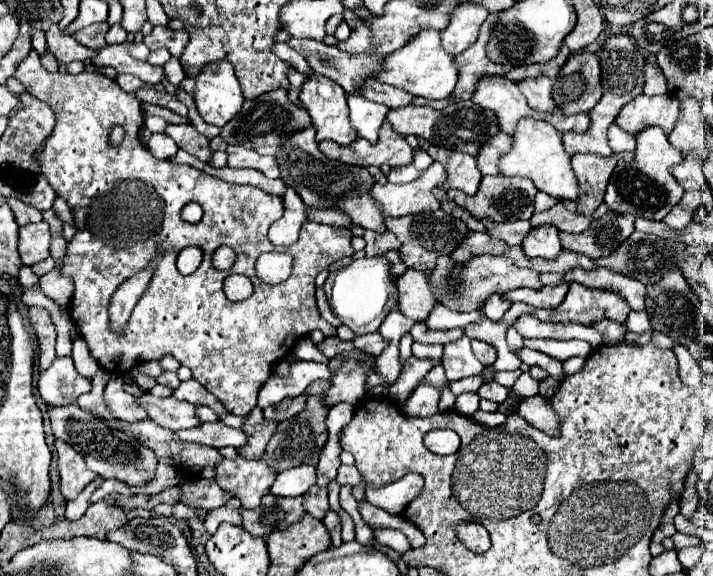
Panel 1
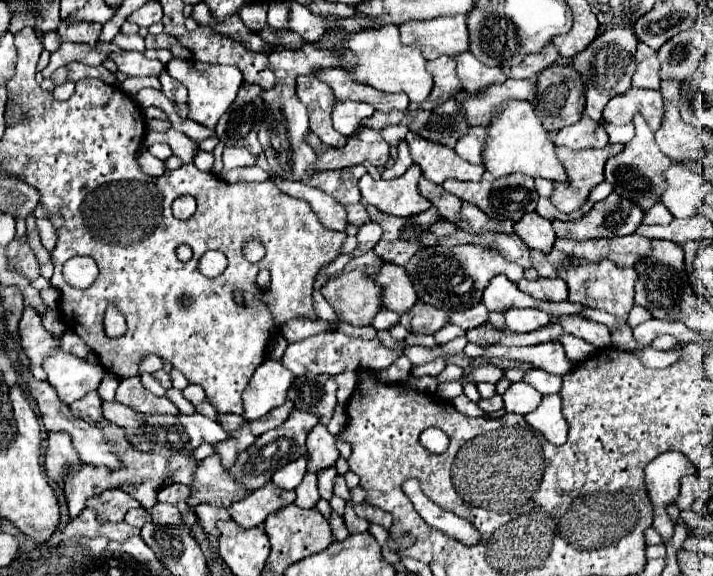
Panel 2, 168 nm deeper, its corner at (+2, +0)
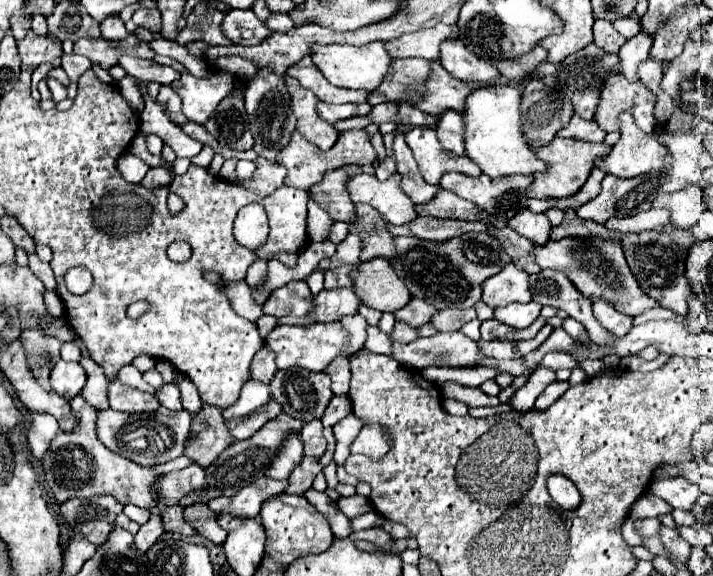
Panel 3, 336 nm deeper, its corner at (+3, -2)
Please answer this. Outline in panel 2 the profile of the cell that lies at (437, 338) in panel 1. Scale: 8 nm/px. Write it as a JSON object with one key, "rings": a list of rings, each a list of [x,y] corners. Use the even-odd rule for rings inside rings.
{"rings":[[[424,302],[414,304],[410,310],[410,330],[414,334],[434,334],[448,324],[448,312],[432,308]]]}

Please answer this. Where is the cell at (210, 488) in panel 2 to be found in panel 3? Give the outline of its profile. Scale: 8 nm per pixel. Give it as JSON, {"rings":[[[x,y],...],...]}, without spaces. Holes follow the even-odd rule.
{"rings":[[[189,464],[187,468],[179,470],[179,472],[169,472],[169,474],[161,476],[153,484],[153,488],[155,488],[159,500],[165,500],[165,504],[173,506],[185,494],[189,494],[193,490],[199,490],[199,488],[207,488],[205,470],[197,464]]]}

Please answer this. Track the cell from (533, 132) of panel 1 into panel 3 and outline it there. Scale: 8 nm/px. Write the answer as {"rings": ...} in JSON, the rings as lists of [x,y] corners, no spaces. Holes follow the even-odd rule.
{"rings":[[[509,84],[481,86],[471,92],[465,100],[465,156],[471,158],[487,176],[509,176],[509,174],[535,174],[545,170],[545,162],[535,156],[527,146],[519,116],[521,92]]]}

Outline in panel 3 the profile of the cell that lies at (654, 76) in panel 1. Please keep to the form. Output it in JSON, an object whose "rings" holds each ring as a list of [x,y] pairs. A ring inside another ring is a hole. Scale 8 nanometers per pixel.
{"rings":[[[639,32],[631,40],[627,40],[621,50],[621,74],[629,80],[637,80],[637,64],[649,56],[649,48],[653,46],[653,36],[645,36],[645,32]]]}

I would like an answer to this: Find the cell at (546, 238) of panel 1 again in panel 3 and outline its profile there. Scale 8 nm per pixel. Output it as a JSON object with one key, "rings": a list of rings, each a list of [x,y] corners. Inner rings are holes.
{"rings":[[[521,208],[521,212],[517,212],[517,216],[513,216],[507,222],[507,226],[539,246],[549,240],[551,224],[549,224],[547,216],[537,214],[537,212],[529,212],[529,208]]]}

